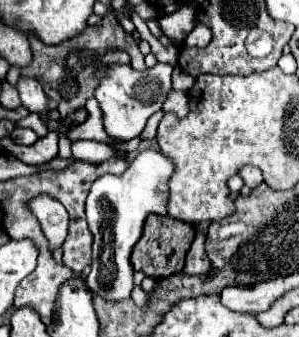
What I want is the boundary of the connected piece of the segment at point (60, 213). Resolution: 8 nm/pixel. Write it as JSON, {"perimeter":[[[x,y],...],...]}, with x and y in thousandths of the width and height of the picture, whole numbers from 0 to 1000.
{"perimeter":[[[151,573],[110,585],[90,608],[97,608],[97,626],[130,650],[137,680],[164,715],[164,739],[204,733],[224,703],[224,674],[231,674],[224,620],[191,591]]]}

